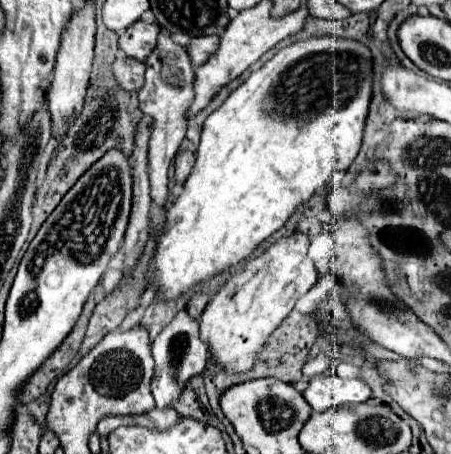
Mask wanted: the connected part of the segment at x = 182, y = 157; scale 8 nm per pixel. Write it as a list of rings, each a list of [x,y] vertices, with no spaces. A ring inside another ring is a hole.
[[[180,152],[174,160],[174,178],[176,178],[176,184],[184,184],[186,178],[190,176],[192,168],[194,168],[194,162],[196,162],[196,156],[192,152]]]

